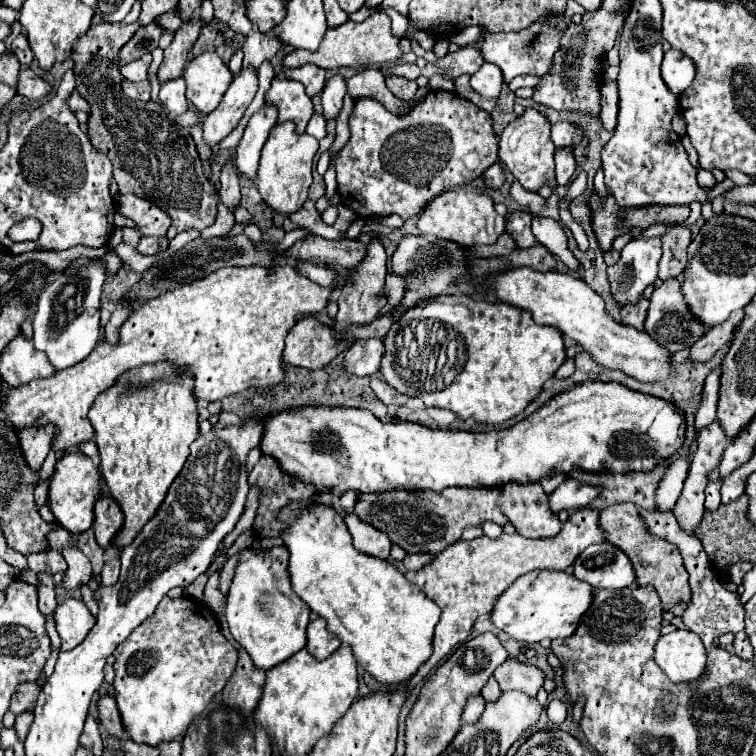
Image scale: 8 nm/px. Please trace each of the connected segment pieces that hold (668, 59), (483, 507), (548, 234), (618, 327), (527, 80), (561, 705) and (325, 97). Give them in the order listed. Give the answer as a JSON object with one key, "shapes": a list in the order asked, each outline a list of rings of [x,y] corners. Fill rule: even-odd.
{"shapes":[[[[669,50],[665,52],[663,64],[661,64],[661,76],[669,86],[669,90],[675,96],[679,96],[693,82],[693,76],[695,76],[693,60],[689,60],[689,56],[685,56],[683,52]]],[[[447,488],[443,492],[373,492],[363,494],[355,506],[355,514],[385,532],[393,544],[399,544],[407,554],[439,554],[457,540],[465,528],[481,528],[483,522],[505,526],[505,514],[497,504],[501,488]]],[[[537,216],[533,218],[533,234],[535,238],[553,254],[559,256],[559,260],[569,266],[571,270],[579,268],[577,258],[573,256],[573,252],[567,248],[567,234],[563,230],[563,226],[553,220],[553,218],[545,218],[545,216]]],[[[523,266],[501,274],[495,280],[493,290],[501,302],[529,310],[537,324],[557,328],[563,336],[569,336],[579,344],[597,364],[609,370],[621,370],[639,382],[661,382],[675,376],[675,366],[671,364],[673,354],[657,344],[657,340],[653,340],[645,330],[637,332],[637,328],[613,320],[605,310],[603,296],[591,290],[583,280],[563,272],[533,272]]],[[[533,74],[519,76],[519,78],[515,78],[515,80],[513,80],[511,90],[517,90],[517,88],[521,88],[521,86],[537,86],[537,84],[539,84],[539,80],[541,80],[541,76],[533,76]]],[[[553,699],[547,706],[547,715],[556,726],[561,725],[567,716],[567,705],[559,699]]],[[[337,74],[333,78],[327,80],[323,92],[321,92],[321,100],[323,100],[323,116],[325,120],[337,120],[341,108],[343,108],[343,96],[347,94],[347,86],[345,80]]]]}

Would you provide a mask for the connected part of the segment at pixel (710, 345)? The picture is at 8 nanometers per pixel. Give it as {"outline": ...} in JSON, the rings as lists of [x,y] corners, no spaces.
{"outline":[[[727,320],[711,330],[707,330],[707,334],[697,340],[691,348],[691,360],[699,360],[699,362],[705,362],[709,360],[719,348],[723,348],[727,342],[733,340],[733,322]]]}

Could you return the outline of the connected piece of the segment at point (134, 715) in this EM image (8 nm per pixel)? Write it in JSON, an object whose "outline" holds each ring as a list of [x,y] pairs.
{"outline":[[[165,596],[165,600],[161,600],[161,604],[157,606],[157,612],[153,612],[153,616],[145,620],[145,624],[139,624],[129,634],[129,640],[117,646],[113,656],[115,656],[113,686],[115,686],[115,700],[123,718],[123,726],[129,738],[151,746],[183,738],[193,718],[203,714],[211,698],[225,688],[239,660],[237,648],[221,634],[219,628],[215,628],[213,610],[191,596],[181,596],[181,598]]]}

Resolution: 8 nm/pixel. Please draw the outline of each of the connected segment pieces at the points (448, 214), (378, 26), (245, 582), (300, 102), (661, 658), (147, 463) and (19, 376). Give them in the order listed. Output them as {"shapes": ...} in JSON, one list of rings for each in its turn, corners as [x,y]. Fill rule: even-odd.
{"shapes":[[[[467,188],[445,190],[441,196],[435,196],[429,206],[425,206],[419,214],[417,228],[423,236],[437,236],[445,240],[453,240],[457,244],[473,246],[473,244],[495,244],[497,238],[505,232],[505,218],[493,210],[493,200],[487,194],[473,192]]],[[[385,12],[371,14],[365,22],[345,22],[337,28],[329,28],[315,52],[305,50],[293,50],[285,56],[283,68],[301,68],[305,64],[317,64],[319,68],[345,68],[351,66],[355,70],[365,70],[371,66],[381,66],[387,62],[395,62],[401,58],[403,52],[399,48],[399,38],[391,34],[391,20]]],[[[243,548],[237,556],[239,562],[227,592],[225,618],[233,638],[249,652],[255,666],[269,670],[305,646],[305,630],[309,624],[311,608],[291,590],[287,574],[287,548]]],[[[275,78],[269,92],[265,94],[265,102],[277,108],[277,124],[293,122],[295,132],[305,134],[305,128],[313,116],[313,104],[311,98],[305,94],[305,86],[295,80]]],[[[675,630],[655,644],[655,662],[671,682],[697,680],[705,668],[705,646],[691,630]]],[[[151,364],[135,368],[129,374],[125,372],[125,376],[109,388],[109,392],[97,396],[93,408],[89,410],[89,420],[95,428],[95,442],[101,454],[101,476],[125,514],[125,524],[115,538],[115,546],[127,546],[157,512],[169,484],[177,478],[189,456],[189,446],[199,434],[197,400],[193,400],[193,376],[189,376],[189,368],[177,376],[169,364]]],[[[19,334],[9,342],[1,356],[1,376],[3,380],[19,388],[29,384],[29,380],[47,378],[55,373],[55,369],[45,358],[45,354],[33,348],[33,342]]]]}

